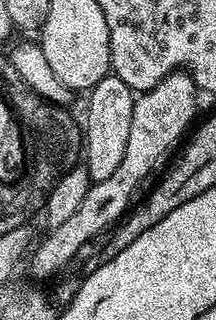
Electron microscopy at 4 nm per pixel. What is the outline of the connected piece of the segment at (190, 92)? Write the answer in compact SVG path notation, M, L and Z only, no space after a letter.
M185 71L168 73L155 87L151 87L134 100L123 163L119 163L119 167L115 167L115 171L107 179L93 181L83 203L76 208L72 216L64 220L59 227L49 229L46 237L41 242L36 242L31 253L35 276L55 276L92 237L97 237L104 229L111 228L128 211L129 204L133 201L133 192L152 175L153 168L173 148L176 150L182 144L183 138L194 124L193 116L197 113L197 85L188 76L192 77Z

